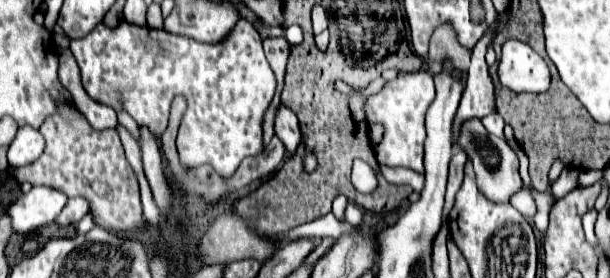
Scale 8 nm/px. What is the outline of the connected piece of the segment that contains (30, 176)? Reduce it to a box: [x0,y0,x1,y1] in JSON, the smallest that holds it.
[17,106,143,230]

